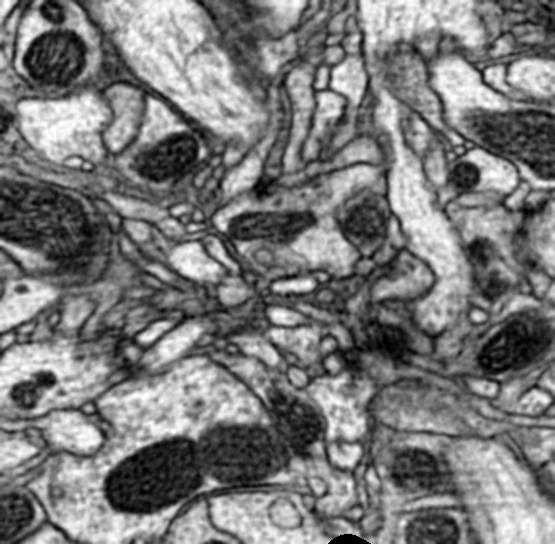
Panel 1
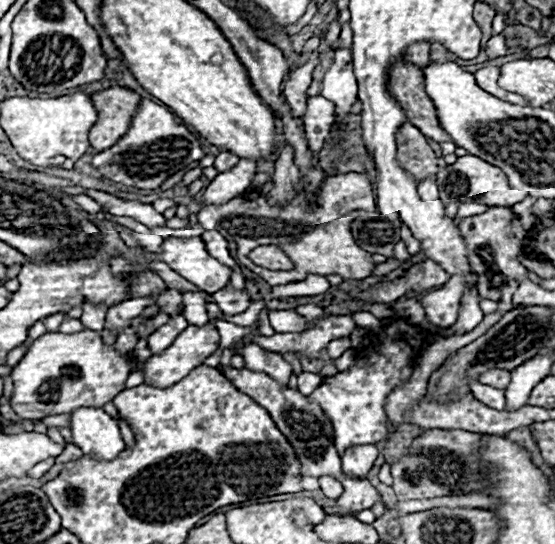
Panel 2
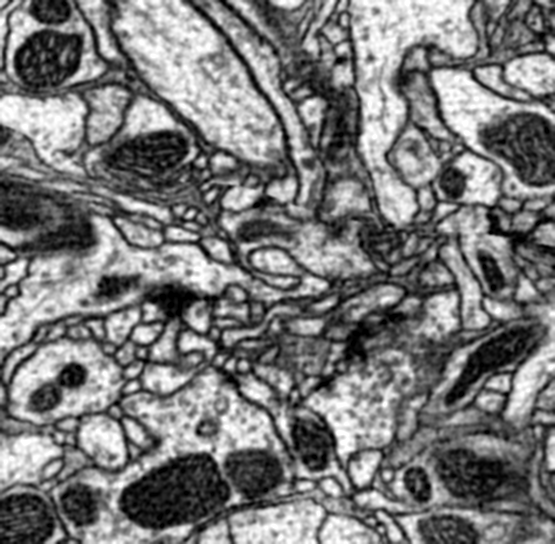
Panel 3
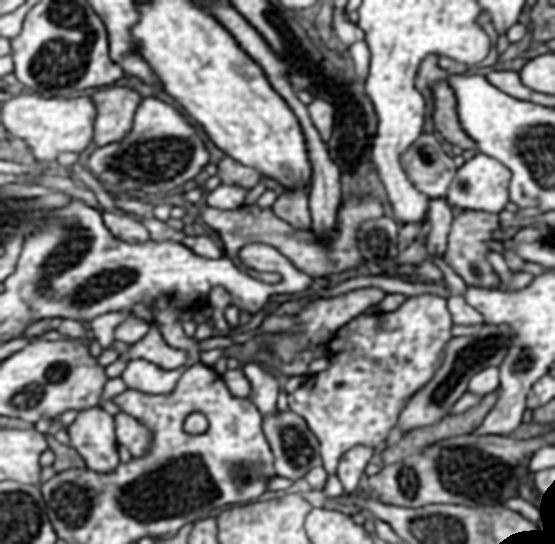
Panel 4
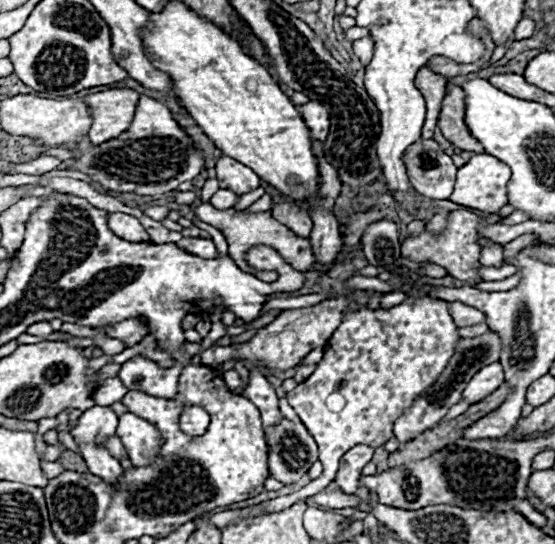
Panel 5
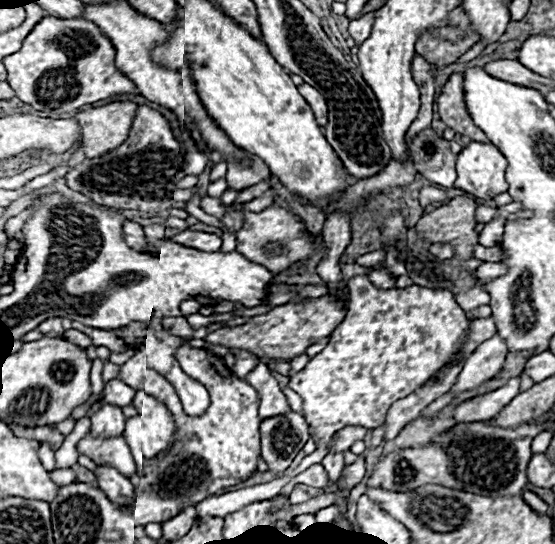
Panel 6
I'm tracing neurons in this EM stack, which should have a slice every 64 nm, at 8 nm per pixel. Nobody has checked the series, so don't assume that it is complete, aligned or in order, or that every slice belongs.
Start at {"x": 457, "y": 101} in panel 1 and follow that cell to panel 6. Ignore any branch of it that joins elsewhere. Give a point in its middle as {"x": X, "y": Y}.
{"x": 547, "y": 282}

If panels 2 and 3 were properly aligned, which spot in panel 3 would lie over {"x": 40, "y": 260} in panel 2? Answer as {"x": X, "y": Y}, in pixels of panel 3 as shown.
{"x": 43, "y": 264}

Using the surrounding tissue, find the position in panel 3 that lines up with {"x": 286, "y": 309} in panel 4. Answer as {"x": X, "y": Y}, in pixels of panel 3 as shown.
{"x": 298, "y": 312}

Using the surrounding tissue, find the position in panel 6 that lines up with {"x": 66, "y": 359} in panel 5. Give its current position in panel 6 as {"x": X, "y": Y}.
{"x": 76, "y": 357}

